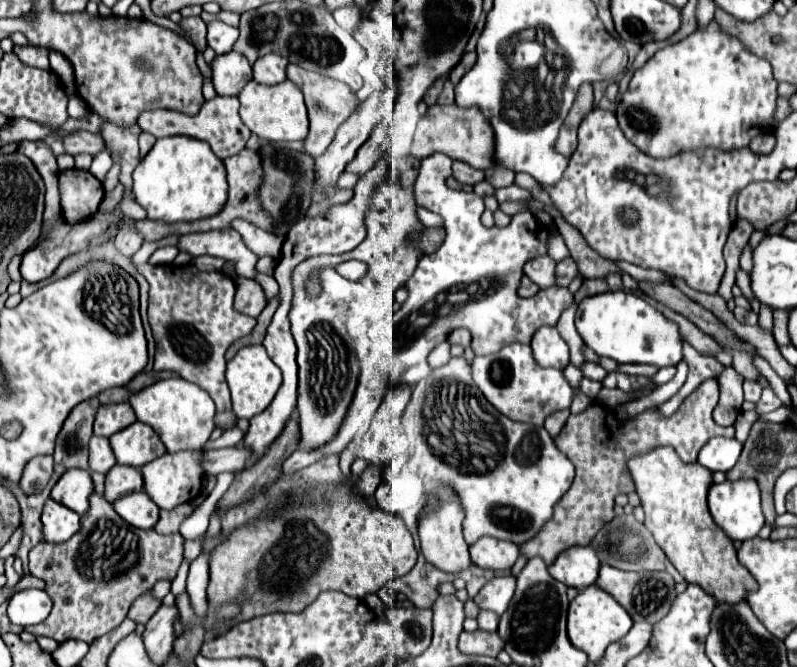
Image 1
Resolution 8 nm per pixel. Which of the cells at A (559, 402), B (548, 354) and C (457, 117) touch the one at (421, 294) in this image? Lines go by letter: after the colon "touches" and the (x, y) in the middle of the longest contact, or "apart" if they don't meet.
A: touches (503, 347)
B: touches (538, 328)
C: touches (442, 153)

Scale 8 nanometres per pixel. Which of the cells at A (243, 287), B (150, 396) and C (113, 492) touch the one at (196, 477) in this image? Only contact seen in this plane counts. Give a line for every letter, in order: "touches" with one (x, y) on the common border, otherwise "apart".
A: apart
B: touches (184, 449)
C: touches (142, 479)

